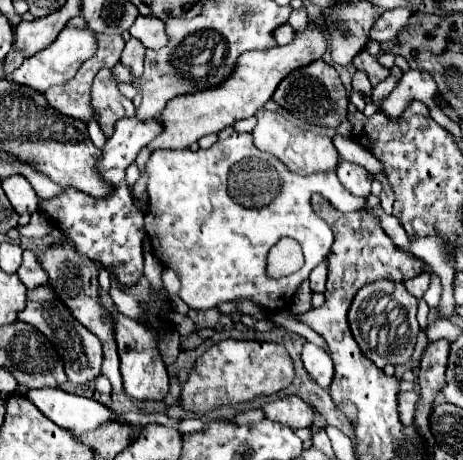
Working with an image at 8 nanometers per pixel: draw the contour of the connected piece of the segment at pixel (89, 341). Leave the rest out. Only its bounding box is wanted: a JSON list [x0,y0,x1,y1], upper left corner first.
[18,284,102,384]

